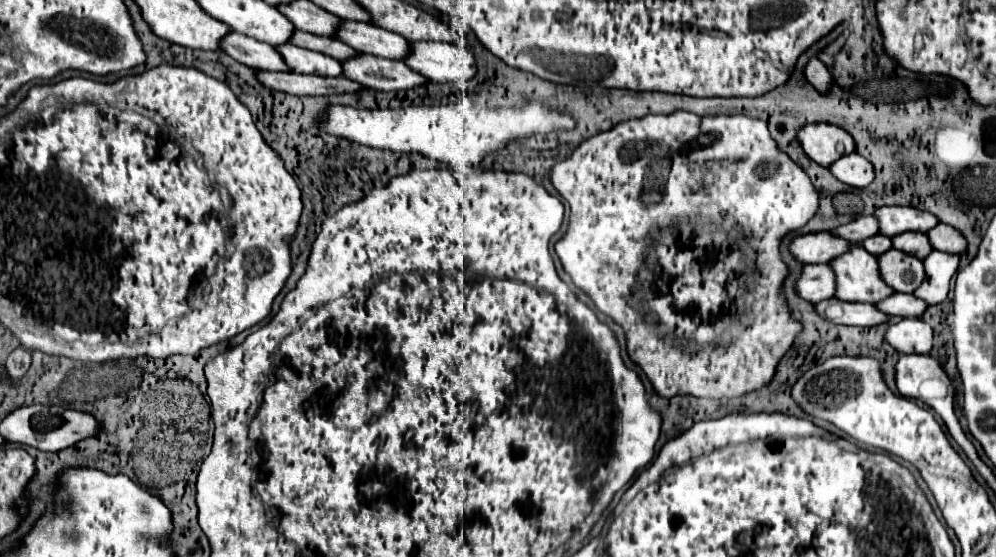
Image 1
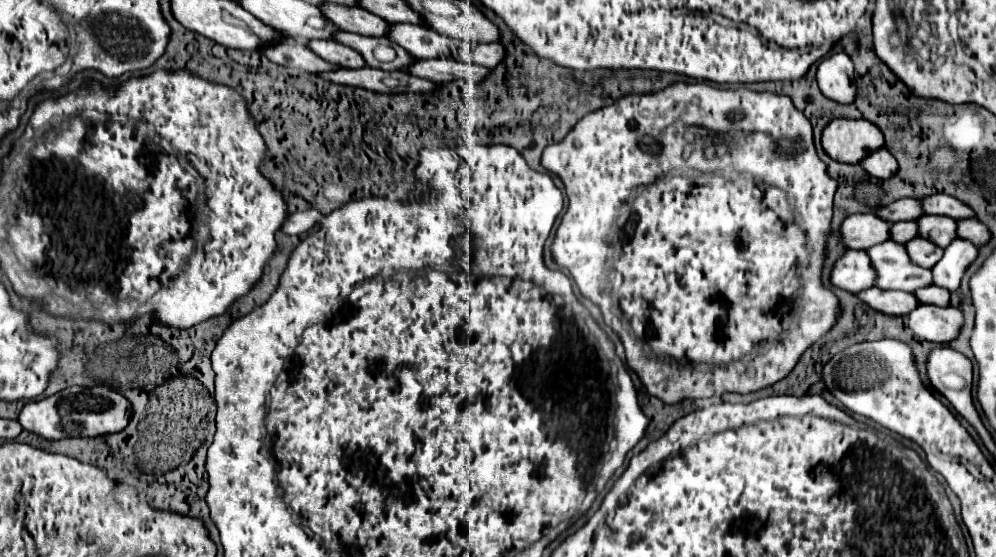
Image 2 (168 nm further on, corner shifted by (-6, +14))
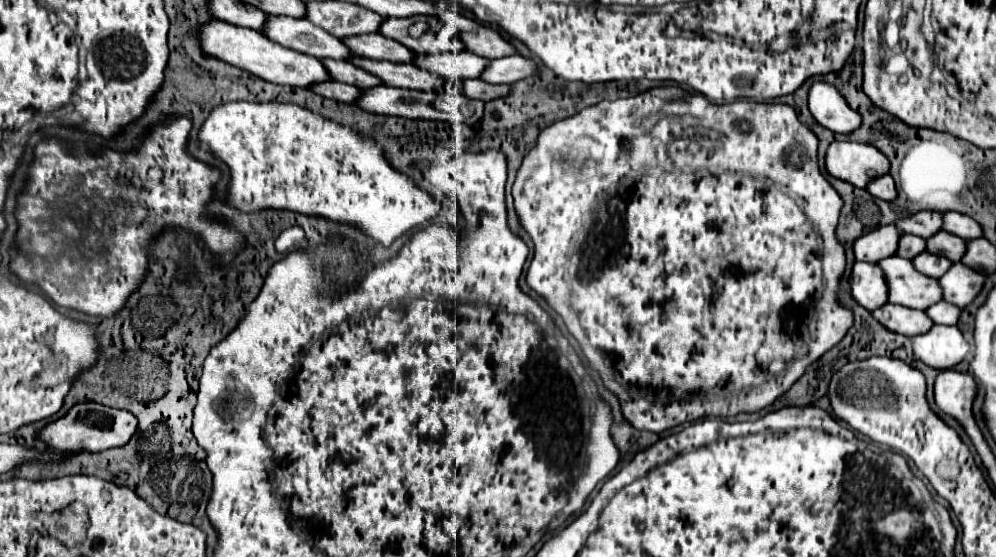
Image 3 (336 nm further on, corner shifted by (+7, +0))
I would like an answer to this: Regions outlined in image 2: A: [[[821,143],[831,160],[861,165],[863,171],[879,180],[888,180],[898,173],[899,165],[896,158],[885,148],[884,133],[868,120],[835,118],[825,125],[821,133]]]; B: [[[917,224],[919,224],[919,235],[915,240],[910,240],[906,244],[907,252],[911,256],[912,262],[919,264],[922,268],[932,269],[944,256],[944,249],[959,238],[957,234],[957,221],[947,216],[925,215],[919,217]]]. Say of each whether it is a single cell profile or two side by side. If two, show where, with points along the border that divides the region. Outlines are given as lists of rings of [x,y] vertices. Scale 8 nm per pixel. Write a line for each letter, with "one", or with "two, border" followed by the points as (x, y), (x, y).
A: two, border (884, 147), (872, 151), (861, 164)
B: two, border (919, 235), (930, 239), (944, 248)

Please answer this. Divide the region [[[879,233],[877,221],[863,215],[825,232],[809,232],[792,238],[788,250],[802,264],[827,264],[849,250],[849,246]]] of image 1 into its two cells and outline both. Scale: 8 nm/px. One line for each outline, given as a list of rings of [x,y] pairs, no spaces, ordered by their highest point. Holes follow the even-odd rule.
[[[863,215],[851,222],[838,225],[830,234],[846,239],[851,245],[862,244],[862,241],[879,233],[877,221],[871,215]]]
[[[809,232],[792,238],[788,250],[802,264],[827,264],[849,250],[850,242],[825,232]]]

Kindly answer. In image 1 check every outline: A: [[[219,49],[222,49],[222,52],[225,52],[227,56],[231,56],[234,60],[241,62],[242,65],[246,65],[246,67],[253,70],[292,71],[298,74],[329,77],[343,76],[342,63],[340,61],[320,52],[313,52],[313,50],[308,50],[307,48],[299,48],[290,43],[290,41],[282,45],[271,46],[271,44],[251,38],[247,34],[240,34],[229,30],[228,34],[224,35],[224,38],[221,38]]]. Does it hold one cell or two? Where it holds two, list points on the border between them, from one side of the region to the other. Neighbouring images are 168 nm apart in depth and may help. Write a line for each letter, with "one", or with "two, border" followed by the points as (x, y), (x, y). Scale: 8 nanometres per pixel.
A: two, border (275, 46), (274, 48), (289, 70)

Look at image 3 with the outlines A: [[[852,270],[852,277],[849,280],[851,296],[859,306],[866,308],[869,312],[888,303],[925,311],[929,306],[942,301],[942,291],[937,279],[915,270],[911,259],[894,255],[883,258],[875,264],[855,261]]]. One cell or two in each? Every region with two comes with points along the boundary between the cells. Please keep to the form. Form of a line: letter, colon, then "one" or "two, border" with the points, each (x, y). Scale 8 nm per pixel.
A: two, border (876, 263), (884, 276), (888, 302)

